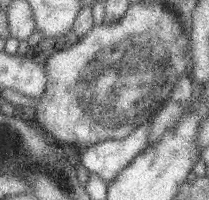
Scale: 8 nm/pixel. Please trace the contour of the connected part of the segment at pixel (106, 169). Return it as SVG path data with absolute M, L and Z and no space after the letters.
M147 123L135 127L121 140L107 139L82 149L76 159L89 174L97 174L106 184L125 168L148 143Z

